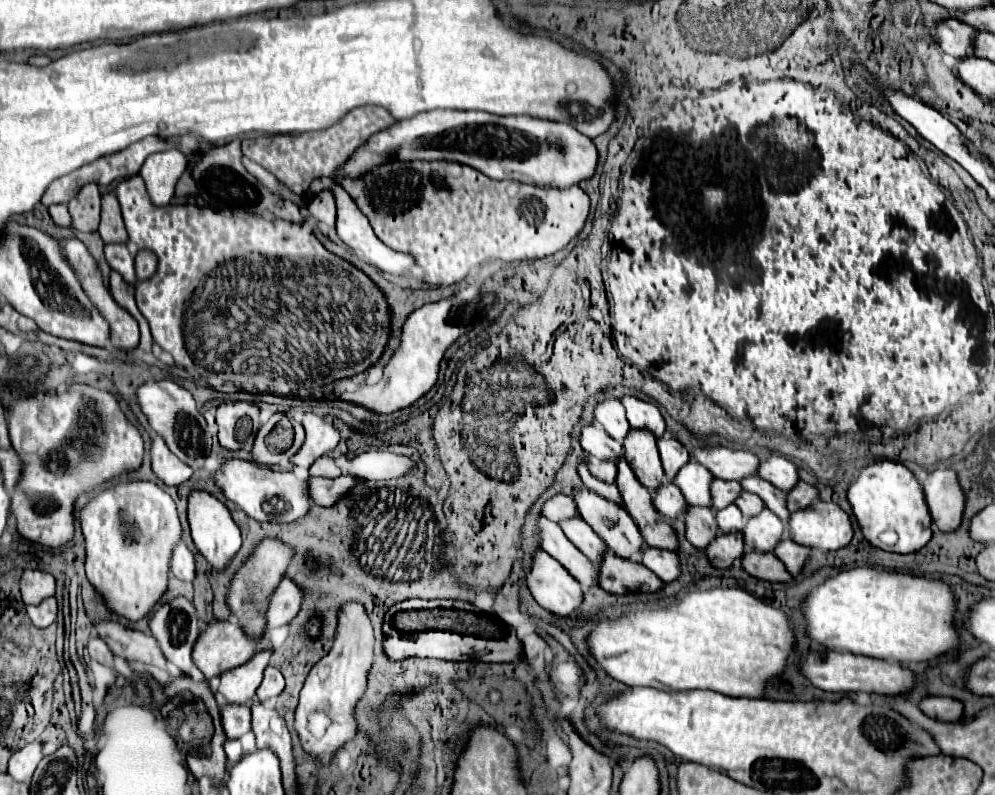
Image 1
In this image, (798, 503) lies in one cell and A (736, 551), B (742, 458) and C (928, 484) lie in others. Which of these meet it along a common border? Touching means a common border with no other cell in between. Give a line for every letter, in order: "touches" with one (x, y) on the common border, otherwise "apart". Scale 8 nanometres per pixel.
A: apart
B: apart
C: apart

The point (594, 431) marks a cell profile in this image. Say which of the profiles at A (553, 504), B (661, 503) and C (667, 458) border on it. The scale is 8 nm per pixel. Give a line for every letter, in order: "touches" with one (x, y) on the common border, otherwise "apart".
A: apart
B: apart
C: apart

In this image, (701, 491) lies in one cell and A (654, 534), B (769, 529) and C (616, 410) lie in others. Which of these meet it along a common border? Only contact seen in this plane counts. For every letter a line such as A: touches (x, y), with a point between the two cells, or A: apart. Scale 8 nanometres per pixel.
A: apart
B: apart
C: apart

